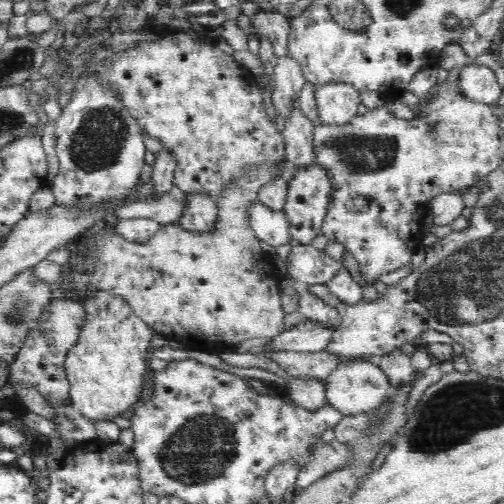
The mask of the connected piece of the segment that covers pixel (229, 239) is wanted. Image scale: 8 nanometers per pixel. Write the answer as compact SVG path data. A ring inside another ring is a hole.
M280 158L280 160L274 160L274 162L260 162L260 164L256 164L256 166L246 164L246 166L242 168L242 176L240 176L240 178L234 178L228 186L224 186L222 190L220 190L218 198L215 199L218 214L216 214L214 225L212 225L210 229L207 229L206 232L194 232L193 229L168 224L161 225L160 230L158 230L148 242L130 242L122 237L114 227L102 229L101 226L98 226L90 232L90 238L86 242L86 251L83 253L86 259L92 259L92 261L94 261L94 264L91 265L91 276L87 290L92 292L106 291L124 299L124 301L130 305L134 314L138 316L138 318L141 318L153 333L159 333L167 340L180 342L184 346L184 349L188 351L204 351L218 355L222 352L235 351L236 346L245 340L252 340L253 338L272 339L279 336L284 331L284 316L286 316L282 309L282 295L280 295L280 280L285 275L276 269L276 265L274 265L270 253L262 251L262 246L258 243L260 239L255 235L249 221L249 208L258 201L260 189L272 181L273 178L280 177L285 161L285 158Z

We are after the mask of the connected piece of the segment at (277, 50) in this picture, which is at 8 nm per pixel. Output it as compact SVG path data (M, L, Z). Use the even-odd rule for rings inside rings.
M259 10L253 16L252 26L260 32L260 35L266 36L267 40L273 45L274 59L290 56L290 18L278 12L263 12Z

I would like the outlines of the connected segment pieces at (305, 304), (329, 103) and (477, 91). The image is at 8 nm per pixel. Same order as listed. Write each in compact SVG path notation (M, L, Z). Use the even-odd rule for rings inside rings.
M303 290L298 299L298 312L303 319L320 323L324 328L330 328L332 332L336 332L340 328L342 312L339 309L326 304L308 290Z
M346 83L317 85L314 90L317 121L322 126L341 127L358 114L361 95Z
M467 62L460 68L460 75L455 82L463 98L482 105L494 104L502 96L503 87L496 81L494 71L487 65Z

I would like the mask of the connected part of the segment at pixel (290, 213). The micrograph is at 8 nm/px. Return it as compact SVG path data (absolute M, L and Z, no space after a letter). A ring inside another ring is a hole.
M314 163L305 170L297 170L288 185L288 196L283 211L290 222L290 234L294 242L310 245L310 242L320 235L321 228L329 211L333 183L329 172L319 164Z

